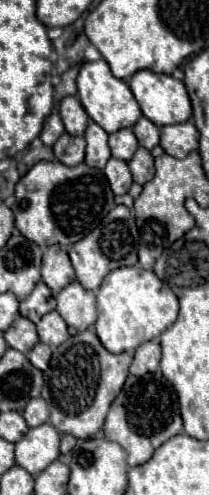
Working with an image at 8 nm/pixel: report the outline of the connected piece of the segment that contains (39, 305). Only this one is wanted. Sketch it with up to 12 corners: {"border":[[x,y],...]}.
{"border":[[43,282],[21,302],[31,322],[55,310],[55,296]]}

